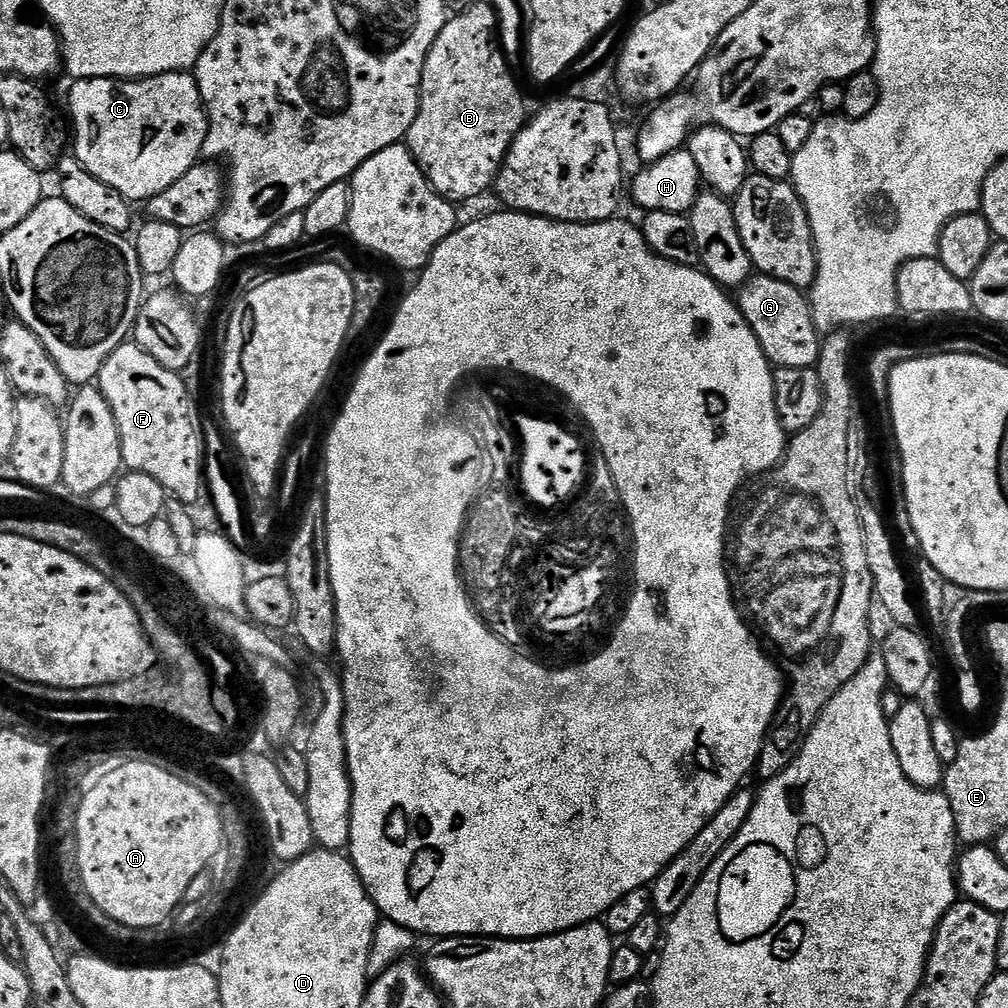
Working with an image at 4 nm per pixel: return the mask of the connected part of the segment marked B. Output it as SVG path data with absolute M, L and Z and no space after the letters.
M488 2L455 13L426 58L418 114L406 143L433 190L449 202L476 200L495 185L500 165L526 123L524 96L511 71L498 43L496 12Z

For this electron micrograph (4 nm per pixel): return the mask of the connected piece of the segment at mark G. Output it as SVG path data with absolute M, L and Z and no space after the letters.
M756 274L739 289L738 307L776 368L811 368L819 361L822 336L816 331L809 297L801 289L773 276Z

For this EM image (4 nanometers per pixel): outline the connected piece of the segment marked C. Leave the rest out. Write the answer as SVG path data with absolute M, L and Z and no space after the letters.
M191 71L145 76L142 80L90 78L78 80L68 92L72 132L76 135L74 155L87 172L122 194L129 202L147 202L162 194L201 159L208 133L208 116Z

